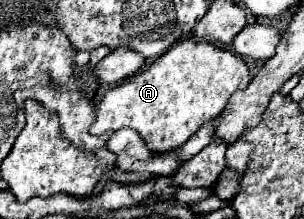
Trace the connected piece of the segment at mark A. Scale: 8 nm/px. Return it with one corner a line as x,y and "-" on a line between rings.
180,41
174,47
170,47
162,57
158,57
148,69
136,73
132,79
118,83
114,89
110,89
104,99
98,105
98,113
94,123
90,125
92,135
104,135
106,131
116,131
130,127
134,129
148,145
150,151
170,151
176,147
182,147
206,121
212,121
218,117
228,103
230,95
234,91
246,89
250,83
250,69
244,59
238,55
232,55
232,51
224,51
214,47
206,41

